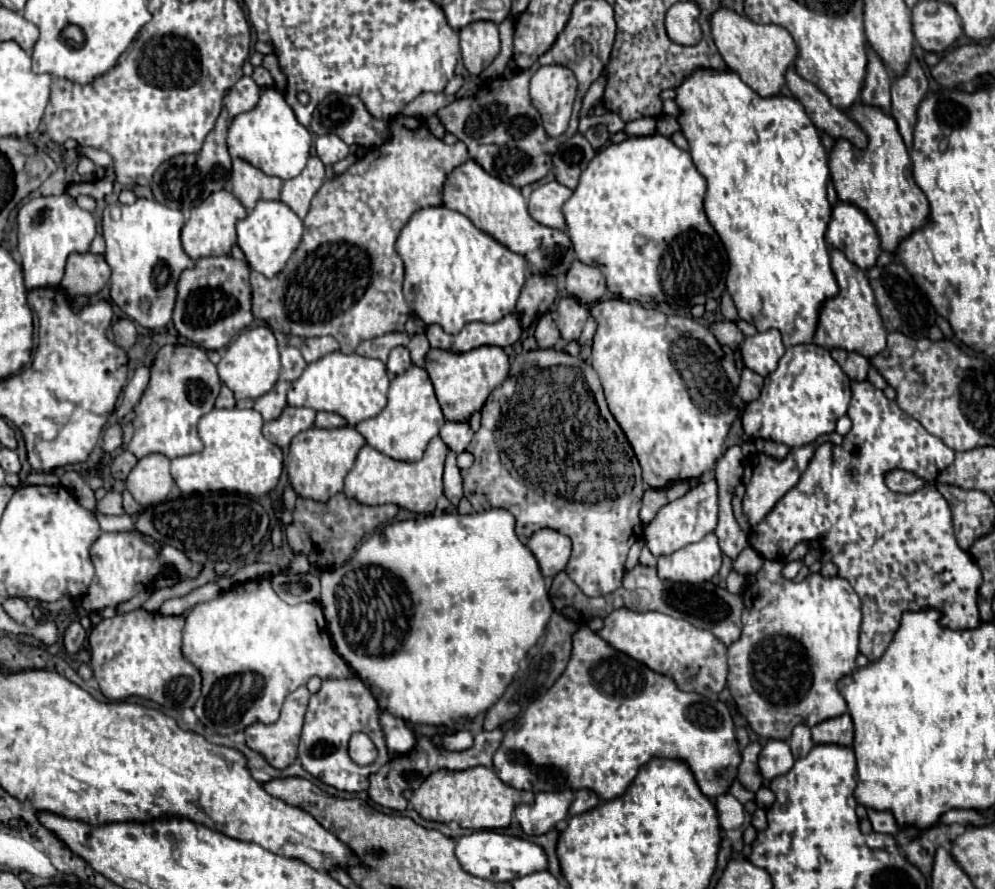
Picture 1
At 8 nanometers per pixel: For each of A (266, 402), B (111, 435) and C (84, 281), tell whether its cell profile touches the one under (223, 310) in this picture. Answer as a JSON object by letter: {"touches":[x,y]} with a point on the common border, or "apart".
{"A":"apart","B":"apart","C":"apart"}

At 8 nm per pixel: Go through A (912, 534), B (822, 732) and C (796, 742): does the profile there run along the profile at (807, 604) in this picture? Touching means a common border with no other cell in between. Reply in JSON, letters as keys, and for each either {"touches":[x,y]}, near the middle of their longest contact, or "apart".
{"A":{"touches":[860,607]},"B":{"touches":[829,718]},"C":{"touches":[793,727]}}

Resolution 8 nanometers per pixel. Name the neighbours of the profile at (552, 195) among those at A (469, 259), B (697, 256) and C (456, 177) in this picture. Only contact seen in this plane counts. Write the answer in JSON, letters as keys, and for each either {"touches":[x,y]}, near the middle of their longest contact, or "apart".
{"A":"apart","B":{"touches":[562,210]},"C":{"touches":[540,222]}}

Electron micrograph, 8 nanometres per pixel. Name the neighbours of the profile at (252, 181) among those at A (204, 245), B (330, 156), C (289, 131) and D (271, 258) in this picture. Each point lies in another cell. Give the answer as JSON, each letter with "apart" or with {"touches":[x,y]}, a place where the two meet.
{"A":{"touches":[238,200]},"B":"apart","C":{"touches":[259,168]},"D":{"touches":[263,199]}}

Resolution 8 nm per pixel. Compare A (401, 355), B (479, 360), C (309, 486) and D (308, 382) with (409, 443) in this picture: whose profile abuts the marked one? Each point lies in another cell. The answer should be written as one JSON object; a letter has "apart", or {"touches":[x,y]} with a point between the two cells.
{"A":{"touches":[404,371]},"B":{"touches":[435,392]},"C":{"touches":[360,434]},"D":{"touches":[382,409]}}

